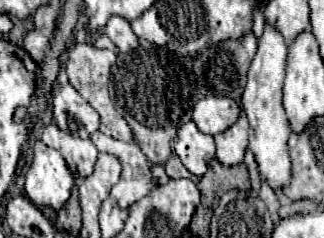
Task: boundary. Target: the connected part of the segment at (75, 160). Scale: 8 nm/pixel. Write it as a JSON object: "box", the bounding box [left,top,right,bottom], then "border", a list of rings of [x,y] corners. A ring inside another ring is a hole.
{"box":[40,123,98,177],"border":[[[48,123],[42,127],[40,139],[48,147],[62,153],[62,157],[66,159],[66,163],[74,175],[86,177],[92,173],[98,149],[94,147],[94,143],[90,139],[70,137],[70,133],[62,133],[54,123]]]}

